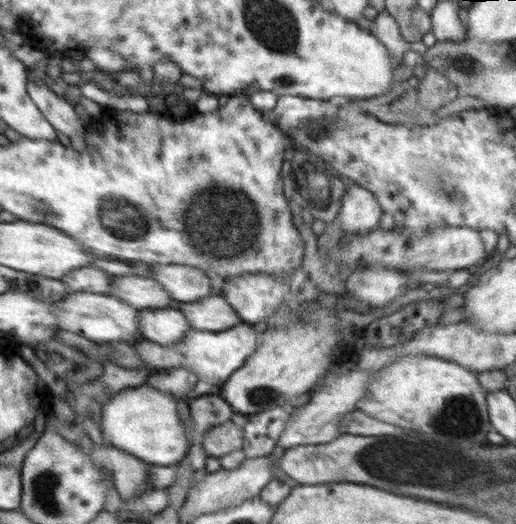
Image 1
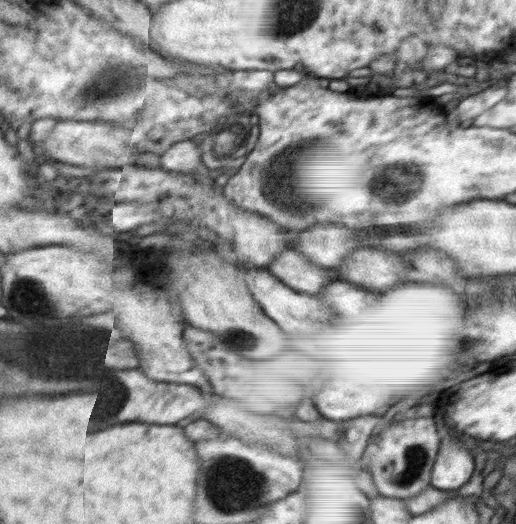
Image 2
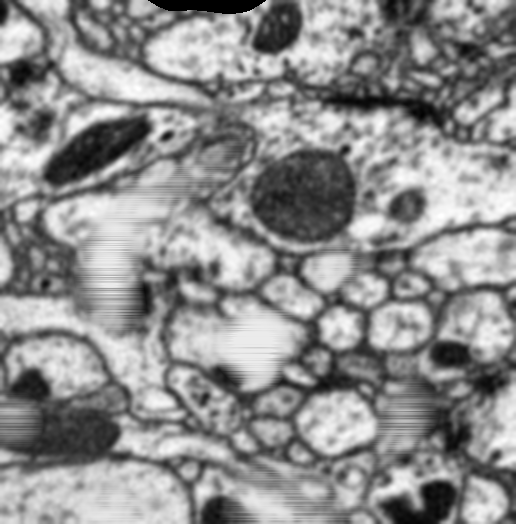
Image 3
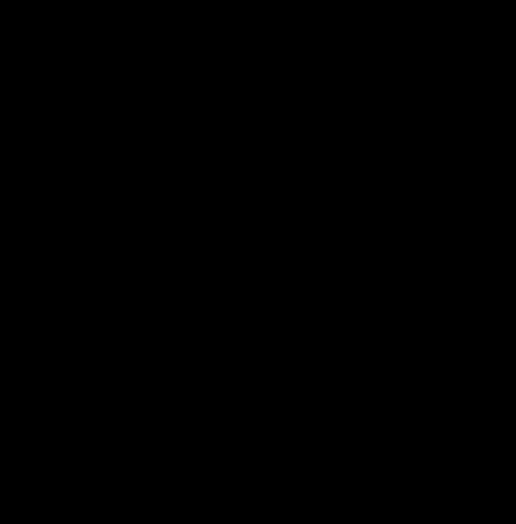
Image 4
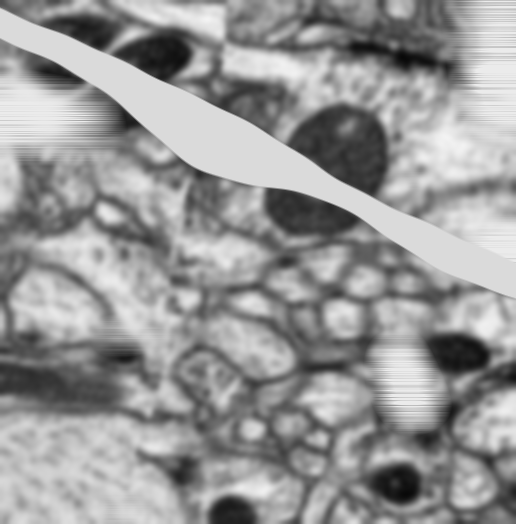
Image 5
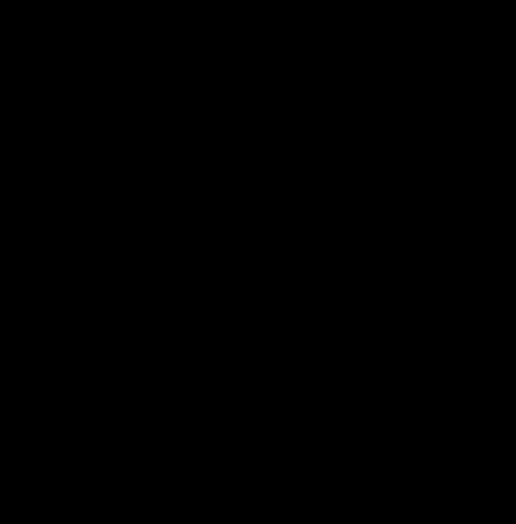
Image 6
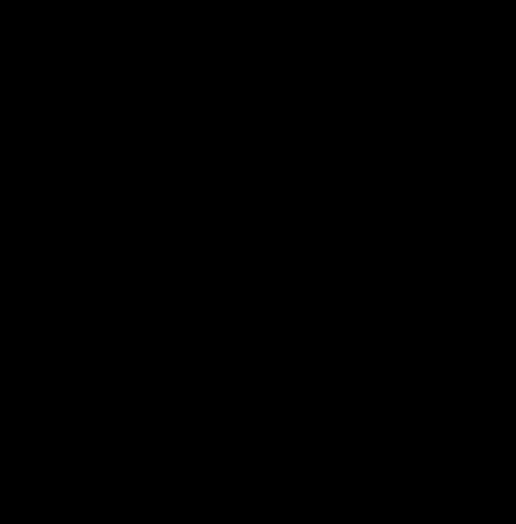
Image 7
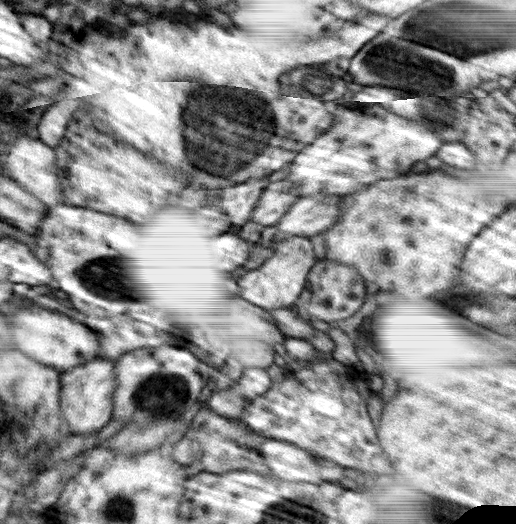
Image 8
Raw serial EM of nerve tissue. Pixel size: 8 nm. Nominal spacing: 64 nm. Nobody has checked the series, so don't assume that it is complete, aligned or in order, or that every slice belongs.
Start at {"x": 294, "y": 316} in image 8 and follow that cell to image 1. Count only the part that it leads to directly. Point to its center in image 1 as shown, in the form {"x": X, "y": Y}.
{"x": 206, "y": 412}

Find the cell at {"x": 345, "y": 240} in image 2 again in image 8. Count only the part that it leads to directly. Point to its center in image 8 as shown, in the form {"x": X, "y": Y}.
{"x": 241, "y": 200}

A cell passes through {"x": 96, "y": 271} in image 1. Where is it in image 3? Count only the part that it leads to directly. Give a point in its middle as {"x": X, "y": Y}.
{"x": 407, "y": 285}

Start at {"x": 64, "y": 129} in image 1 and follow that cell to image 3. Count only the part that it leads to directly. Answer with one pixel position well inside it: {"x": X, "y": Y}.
{"x": 465, "y": 113}

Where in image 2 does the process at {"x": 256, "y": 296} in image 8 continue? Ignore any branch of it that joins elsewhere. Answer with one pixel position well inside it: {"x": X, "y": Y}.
{"x": 216, "y": 298}

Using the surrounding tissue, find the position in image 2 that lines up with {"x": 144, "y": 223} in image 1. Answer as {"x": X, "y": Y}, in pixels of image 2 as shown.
{"x": 374, "y": 181}

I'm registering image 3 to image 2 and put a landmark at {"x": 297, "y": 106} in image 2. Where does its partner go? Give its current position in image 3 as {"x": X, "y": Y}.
{"x": 292, "y": 119}

